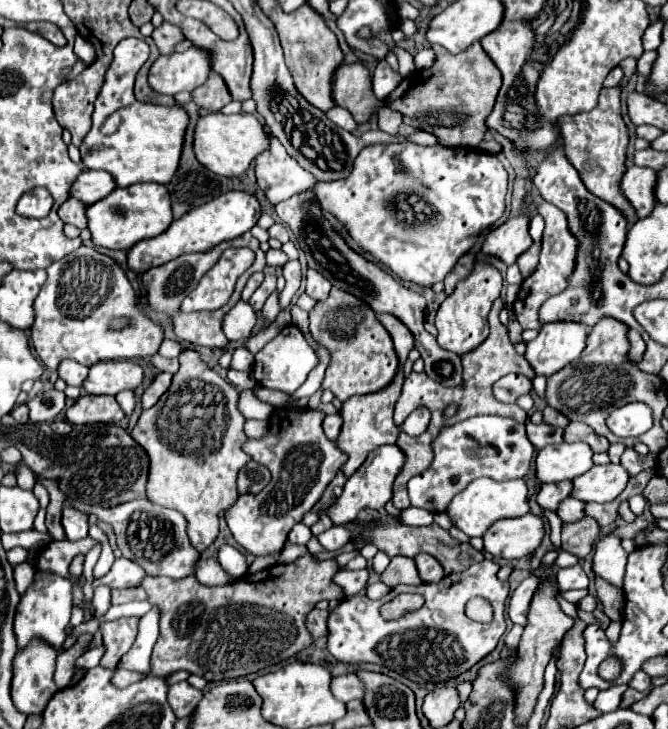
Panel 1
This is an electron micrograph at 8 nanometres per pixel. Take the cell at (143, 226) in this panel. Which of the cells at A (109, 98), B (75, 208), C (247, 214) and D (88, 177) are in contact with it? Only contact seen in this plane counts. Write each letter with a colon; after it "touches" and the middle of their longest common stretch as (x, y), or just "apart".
A: touches (142, 182)
B: touches (86, 215)
C: touches (150, 237)
D: touches (102, 197)

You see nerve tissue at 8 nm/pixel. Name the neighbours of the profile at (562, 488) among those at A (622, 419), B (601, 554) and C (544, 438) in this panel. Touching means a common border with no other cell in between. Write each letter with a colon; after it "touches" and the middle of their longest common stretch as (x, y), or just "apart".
A: apart
B: apart
C: apart

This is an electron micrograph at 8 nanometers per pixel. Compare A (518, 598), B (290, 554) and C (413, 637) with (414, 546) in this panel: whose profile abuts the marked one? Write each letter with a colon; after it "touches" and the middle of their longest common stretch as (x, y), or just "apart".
A: apart
B: apart
C: touches (464, 569)

